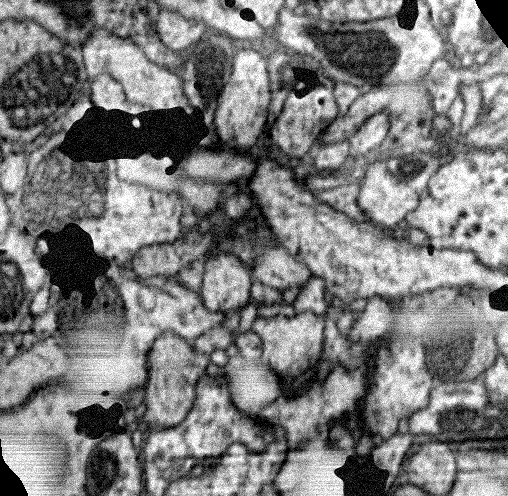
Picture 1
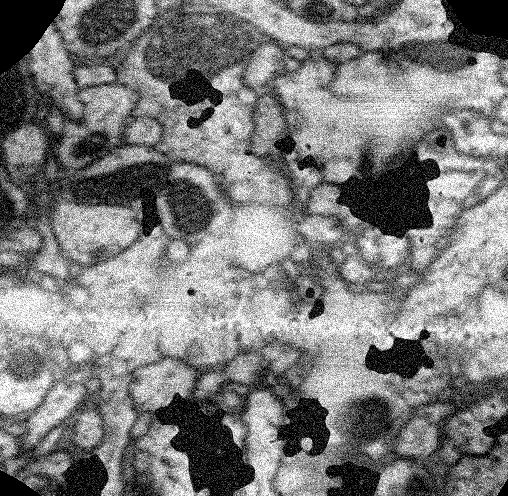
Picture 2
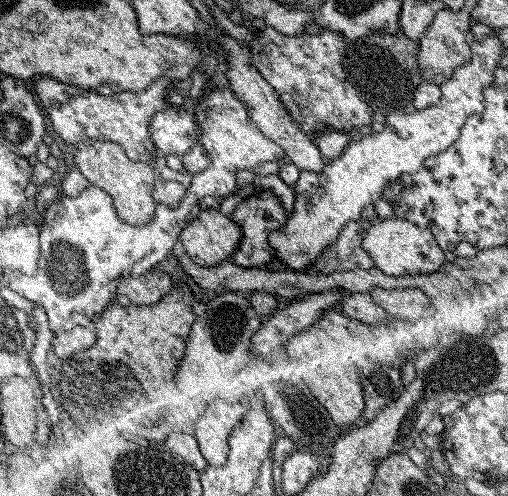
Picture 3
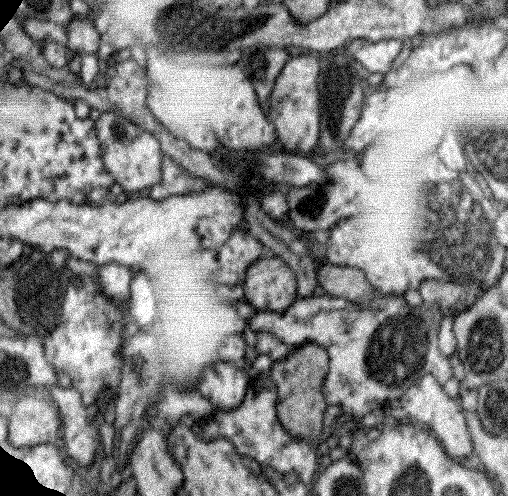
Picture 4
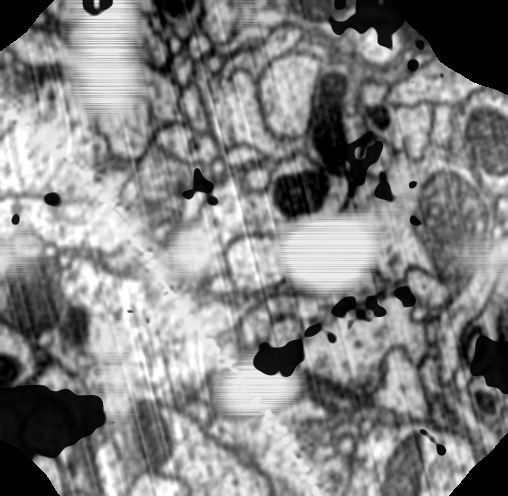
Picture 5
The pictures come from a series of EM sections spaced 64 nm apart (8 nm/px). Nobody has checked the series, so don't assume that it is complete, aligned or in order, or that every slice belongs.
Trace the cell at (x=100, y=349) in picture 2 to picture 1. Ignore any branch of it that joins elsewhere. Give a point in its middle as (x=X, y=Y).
(x=344, y=94)

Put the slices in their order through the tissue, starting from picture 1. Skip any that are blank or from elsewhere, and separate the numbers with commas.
1, 4, 3, 5, 2

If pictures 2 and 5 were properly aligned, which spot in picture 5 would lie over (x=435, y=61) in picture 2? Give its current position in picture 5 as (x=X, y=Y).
(x=403, y=458)

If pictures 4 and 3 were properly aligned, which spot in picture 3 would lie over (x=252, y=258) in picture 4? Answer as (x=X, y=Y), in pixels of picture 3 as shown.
(x=237, y=244)

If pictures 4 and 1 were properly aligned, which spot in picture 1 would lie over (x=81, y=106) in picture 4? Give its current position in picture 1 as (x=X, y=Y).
(x=454, y=150)

